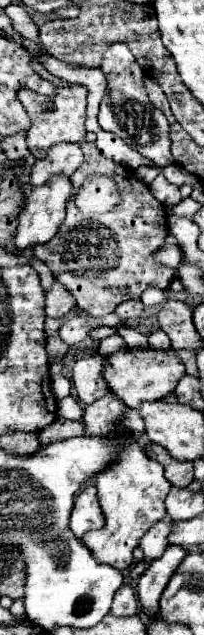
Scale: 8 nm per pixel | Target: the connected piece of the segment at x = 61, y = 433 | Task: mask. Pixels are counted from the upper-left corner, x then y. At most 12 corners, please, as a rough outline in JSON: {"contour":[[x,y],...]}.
{"contour":[[56,417],[38,437],[40,445],[84,433],[82,421]]}

